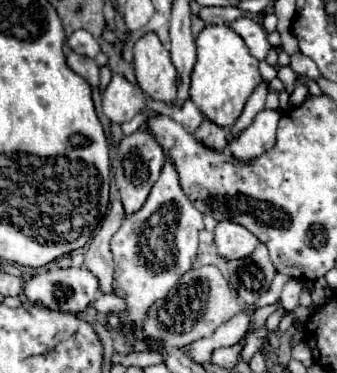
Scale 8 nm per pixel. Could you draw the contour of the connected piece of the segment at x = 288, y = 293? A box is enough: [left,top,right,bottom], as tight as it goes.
[280,278,304,312]

